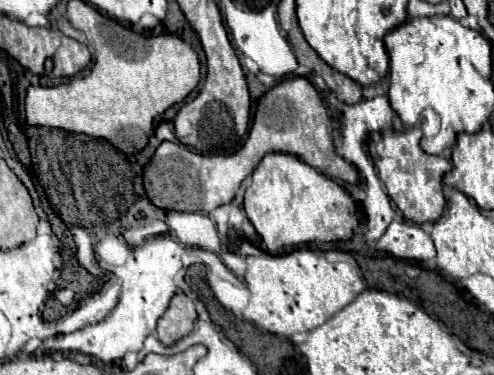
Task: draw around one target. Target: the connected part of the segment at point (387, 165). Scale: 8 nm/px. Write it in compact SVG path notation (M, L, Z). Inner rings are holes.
M420 125L412 129L394 131L394 135L382 135L382 139L370 143L370 157L376 165L380 181L386 185L390 201L404 213L406 219L422 225L426 221L436 221L444 213L446 199L442 195L442 175L452 169L450 161L438 155L428 155L420 147L422 129Z

